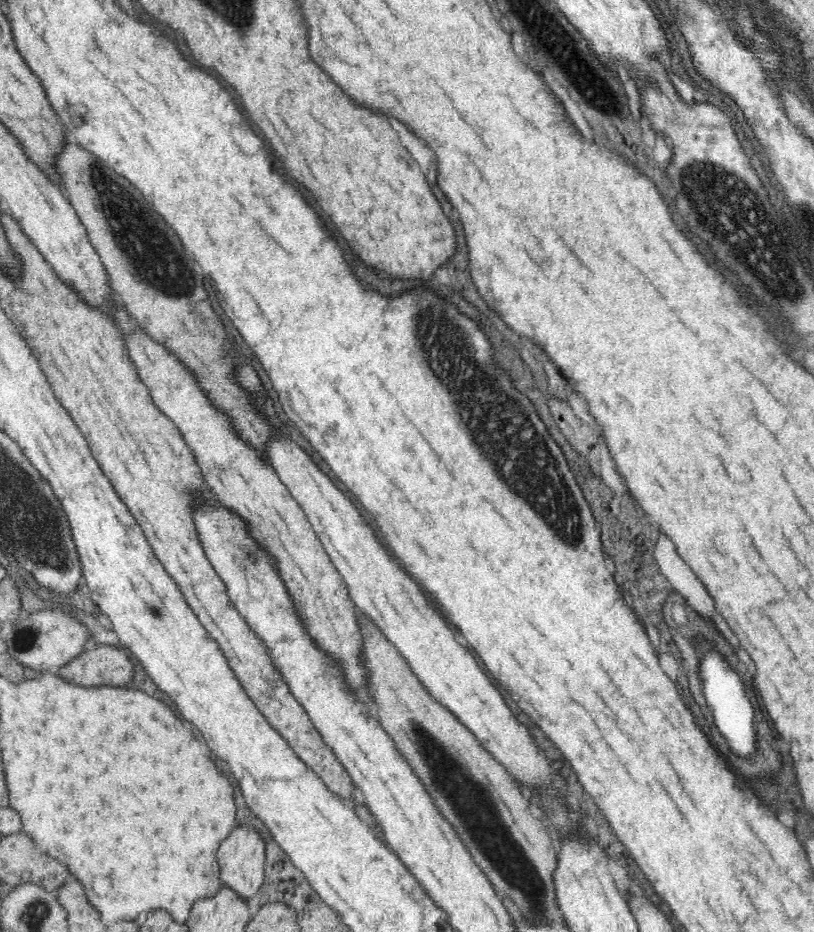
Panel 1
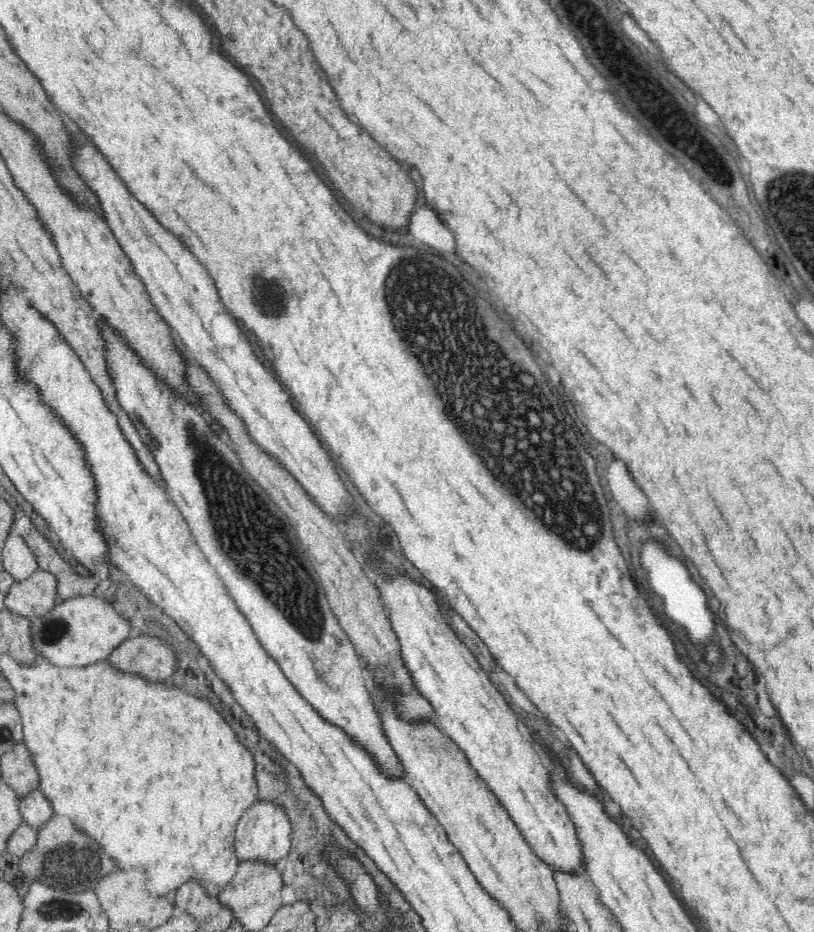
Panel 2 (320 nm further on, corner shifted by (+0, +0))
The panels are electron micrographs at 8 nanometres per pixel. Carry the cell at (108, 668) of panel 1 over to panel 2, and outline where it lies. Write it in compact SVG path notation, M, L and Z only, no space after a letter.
M131 636L126 642L120 642L109 658L110 664L114 664L116 669L146 677L151 681L170 680L176 670L176 655L170 643L156 636Z

